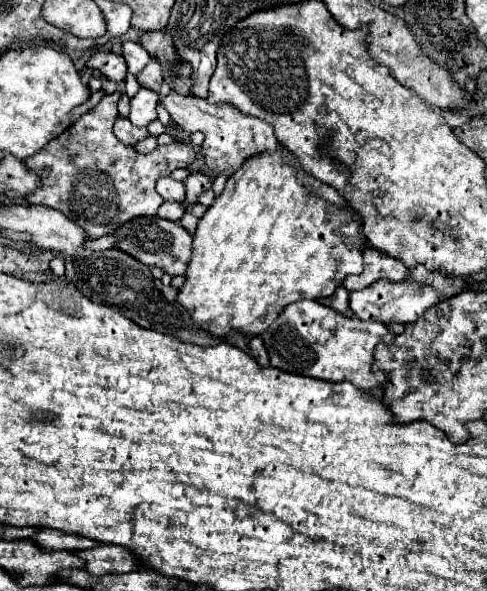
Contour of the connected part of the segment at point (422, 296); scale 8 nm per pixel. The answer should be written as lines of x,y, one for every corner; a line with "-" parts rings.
378,280
372,286
364,288
364,290
356,290
350,294
350,308
352,312
362,318
374,318
374,320
382,320
384,324
392,324
392,322
414,322
418,320
418,316
422,316
422,312
438,302
444,302
446,298
430,284
418,284
418,282
410,282
410,280
402,280
402,282
394,282
394,280

